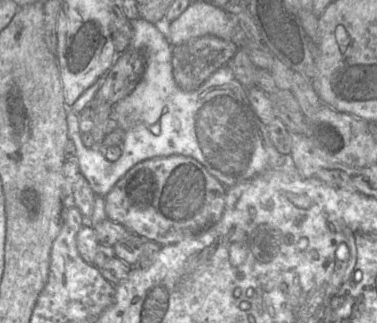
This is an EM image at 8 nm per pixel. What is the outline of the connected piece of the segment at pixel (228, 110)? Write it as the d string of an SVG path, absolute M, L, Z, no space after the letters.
M142 18L130 20L133 28L133 37L129 50L142 51L146 57L144 74L134 88L125 98L114 104L110 117L116 119L119 128L125 131L121 144L122 153L118 160L109 161L101 150L86 148L81 141L79 129L79 113L90 105L97 91L102 87L105 75L98 78L93 85L85 90L75 103L68 107L66 120L68 138L76 147L76 161L80 173L86 178L95 195L105 197L115 184L128 170L137 163L155 157L171 155L189 156L200 162L207 171L217 178L226 188L235 186L268 170L280 167L289 156L283 156L271 142L266 125L256 115L245 88L234 76L227 65L216 70L202 85L193 91L183 91L176 84L172 72L172 49L168 39L155 27Z

